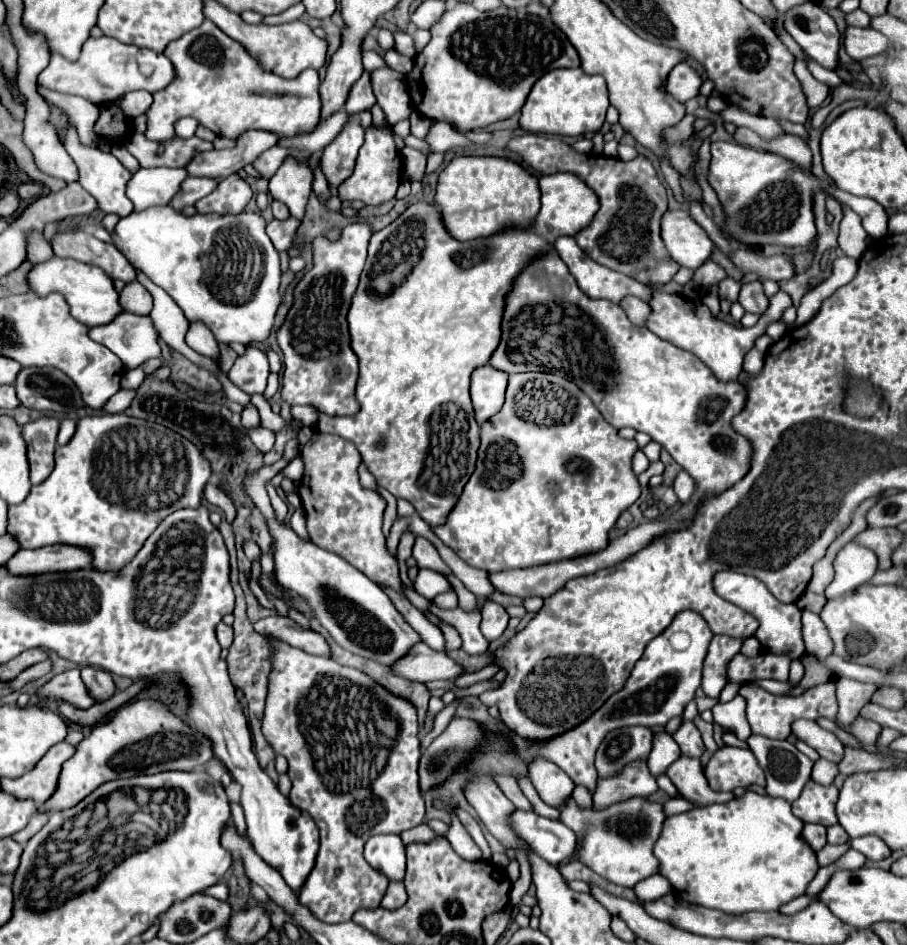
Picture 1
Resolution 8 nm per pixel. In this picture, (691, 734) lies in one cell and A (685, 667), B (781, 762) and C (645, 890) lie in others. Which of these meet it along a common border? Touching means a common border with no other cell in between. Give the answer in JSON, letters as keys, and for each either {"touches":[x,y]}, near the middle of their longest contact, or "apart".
{"A":{"touches":[684,707]},"B":"apart","C":"apart"}

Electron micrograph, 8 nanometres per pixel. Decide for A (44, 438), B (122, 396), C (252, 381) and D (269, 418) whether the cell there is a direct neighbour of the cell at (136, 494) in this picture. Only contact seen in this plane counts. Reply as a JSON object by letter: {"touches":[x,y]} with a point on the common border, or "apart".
{"A":{"touches":[51,471]},"B":{"touches":[114,413]},"C":"apart","D":"apart"}

